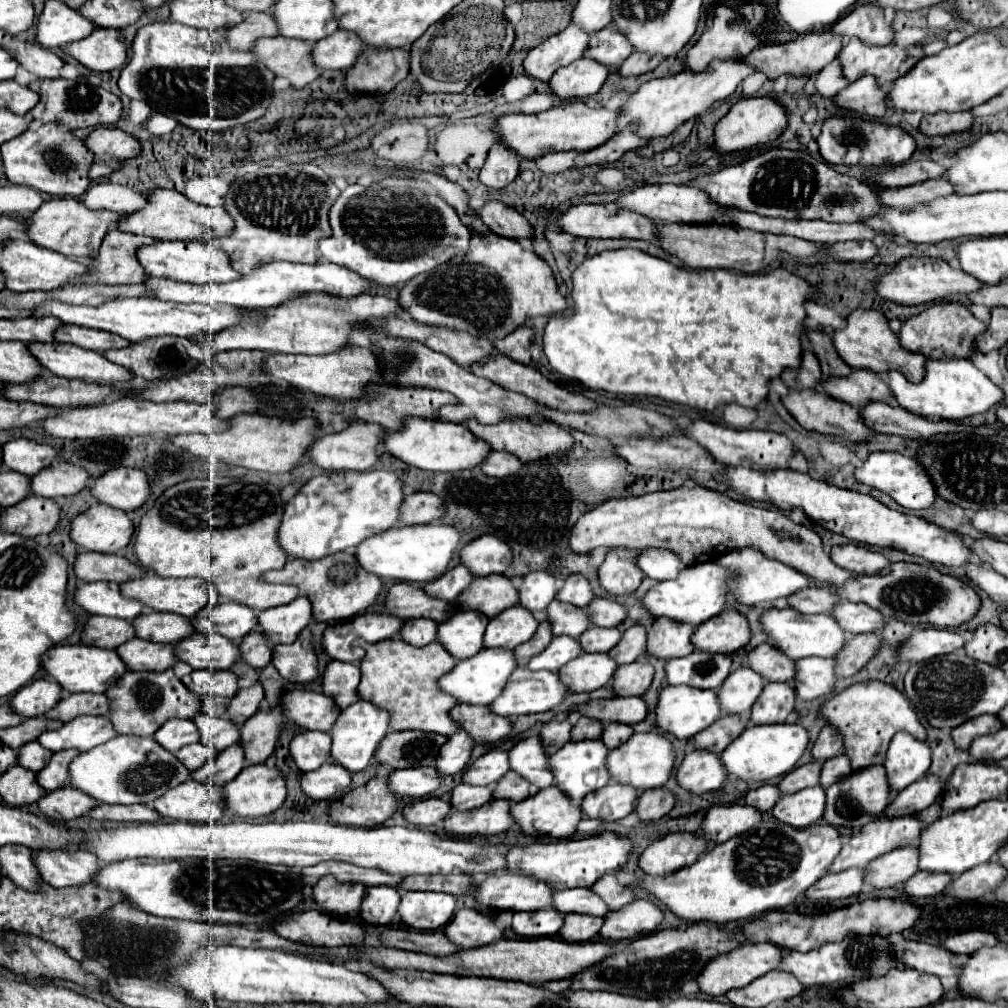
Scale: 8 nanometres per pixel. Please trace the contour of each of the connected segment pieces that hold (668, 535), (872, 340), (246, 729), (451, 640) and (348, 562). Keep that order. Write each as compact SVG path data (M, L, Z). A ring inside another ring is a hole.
M703 486L675 488L669 492L653 492L637 498L607 500L579 518L571 530L569 546L573 552L587 554L599 546L605 548L667 548L681 556L687 566L711 562L713 550L759 546L769 558L787 562L795 570L803 570L819 582L841 586L849 578L859 578L851 570L837 566L823 550L823 542L813 528L795 524L781 510L757 508L729 498Z
M863 308L853 310L847 316L847 324L843 328L835 330L833 344L835 344L835 350L841 356L841 360L845 360L851 368L869 368L879 374L883 374L887 370L901 370L909 382L915 382L915 384L921 382L923 364L927 358L899 346L897 336L891 332L887 318L879 310L863 310Z
M283 708L259 710L241 726L241 746L245 748L245 756L251 764L263 764L275 750L275 744L281 736L283 728Z
M457 610L449 620L439 624L437 642L441 642L457 660L471 658L473 654L477 654L483 648L483 634L485 634L485 626L487 624L489 624L489 618L485 618L485 614L481 614L481 612Z
M345 550L341 554L333 554L333 556L321 558L317 562L305 562L301 558L297 558L293 562L289 560L285 564L285 568L265 572L263 580L273 582L273 584L297 586L301 590L301 594L311 600L313 618L319 622L353 618L353 616L365 612L371 604L375 604L375 600L379 598L379 594L383 590L381 578L377 578L375 574L369 574L367 570L361 570L361 566L357 566L357 558L355 558L353 550Z

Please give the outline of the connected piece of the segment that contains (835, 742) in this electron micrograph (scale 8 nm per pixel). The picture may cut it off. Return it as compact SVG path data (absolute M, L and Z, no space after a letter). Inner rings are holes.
M831 724L823 726L823 730L821 730L821 734L819 734L819 738L811 750L813 760L825 762L825 760L829 760L841 752L843 752L843 738L841 738L839 730Z

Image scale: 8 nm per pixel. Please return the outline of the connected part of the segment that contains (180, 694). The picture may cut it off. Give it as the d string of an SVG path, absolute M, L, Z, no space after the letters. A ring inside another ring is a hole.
M173 670L165 672L125 672L117 684L107 690L107 698L111 700L111 716L115 730L119 734L133 736L153 736L169 718L197 718L203 710L201 698L195 696L187 686L173 674Z

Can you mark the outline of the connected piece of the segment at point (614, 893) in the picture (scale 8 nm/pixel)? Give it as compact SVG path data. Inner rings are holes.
M605 874L603 878L599 878L595 884L593 884L593 892L597 896L603 898L603 902L611 908L611 910L619 910L621 906L633 902L637 896L635 896L635 890L629 888L629 886L623 886L613 874Z

